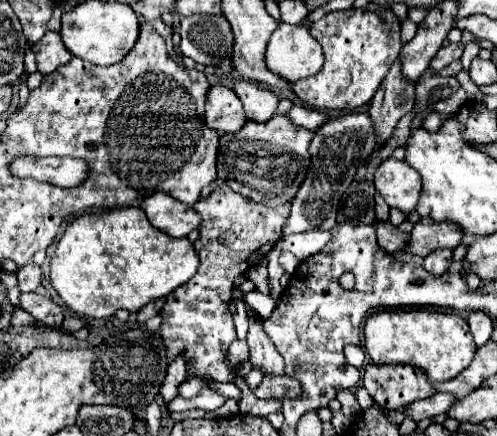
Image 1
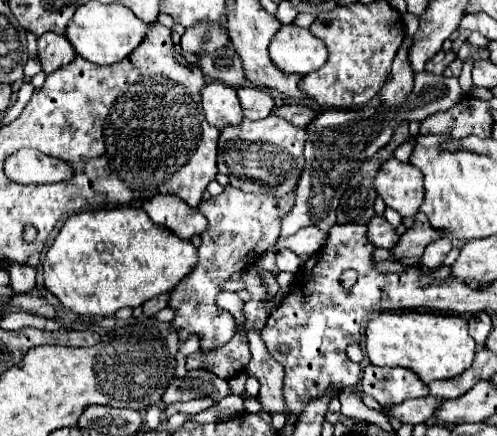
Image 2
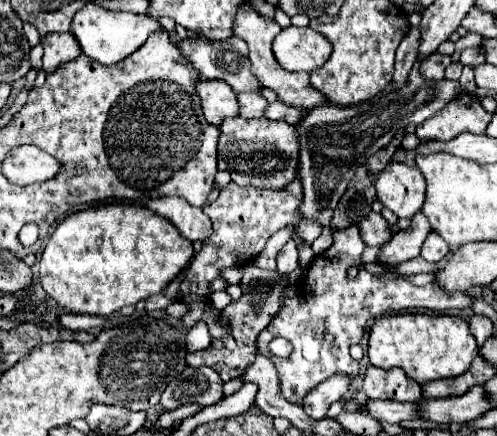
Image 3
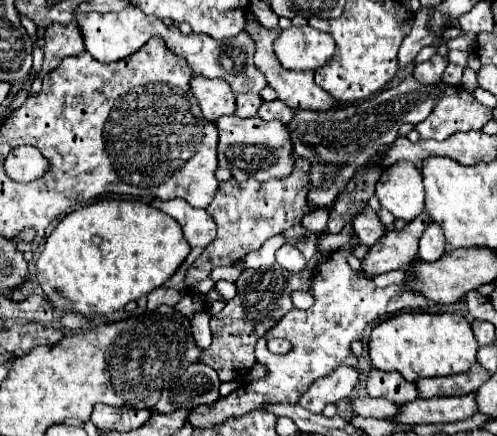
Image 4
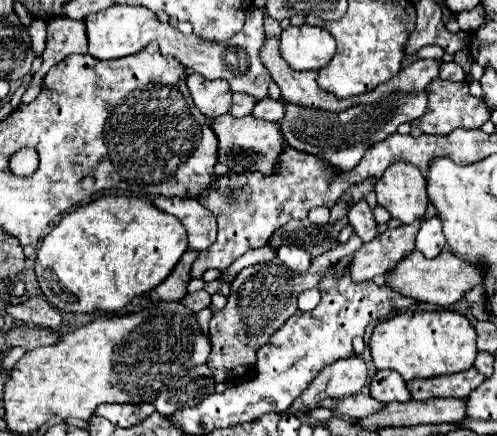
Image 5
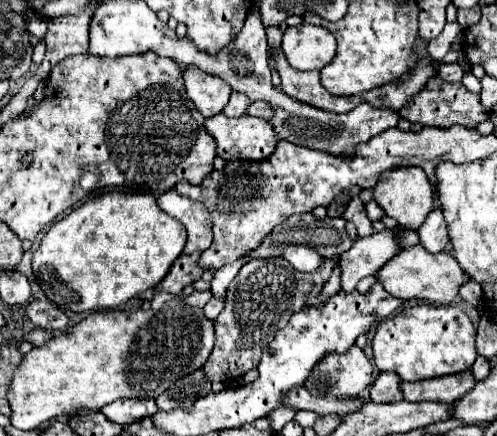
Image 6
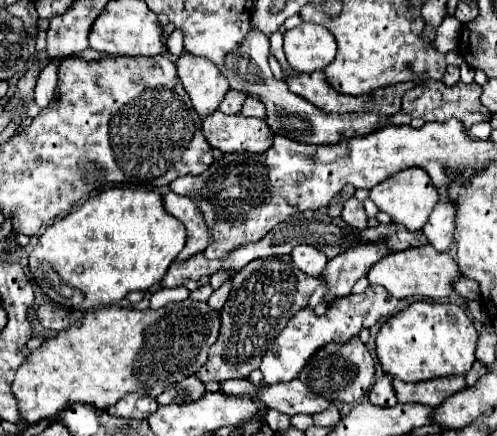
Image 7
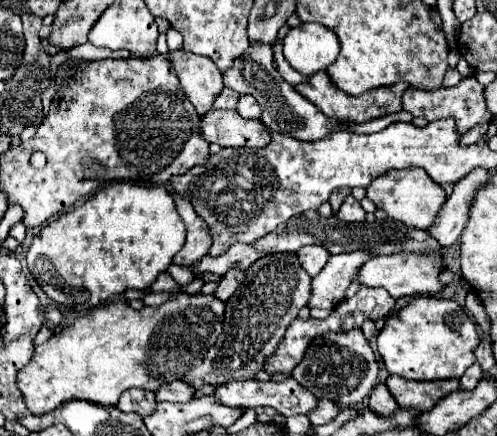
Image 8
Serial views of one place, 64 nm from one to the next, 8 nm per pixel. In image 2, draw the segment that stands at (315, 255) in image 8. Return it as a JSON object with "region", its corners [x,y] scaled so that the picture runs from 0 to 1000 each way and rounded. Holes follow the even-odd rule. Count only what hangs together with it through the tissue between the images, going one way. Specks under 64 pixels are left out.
{"region":[[[567,569],[555,583],[555,610],[559,610],[563,624],[588,624],[588,628],[596,628],[600,615],[604,615],[604,596],[600,596],[600,587],[584,569]]]}

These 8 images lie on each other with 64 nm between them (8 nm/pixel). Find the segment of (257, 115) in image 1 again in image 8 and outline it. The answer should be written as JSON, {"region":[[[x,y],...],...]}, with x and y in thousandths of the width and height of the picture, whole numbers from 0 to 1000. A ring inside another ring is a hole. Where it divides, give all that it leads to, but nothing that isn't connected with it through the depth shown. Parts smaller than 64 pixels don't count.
{"region":[[[451,202],[435,229],[431,229],[431,248],[447,248],[447,252],[471,252],[475,248],[475,229],[479,229],[479,216],[467,206],[467,202]]]}

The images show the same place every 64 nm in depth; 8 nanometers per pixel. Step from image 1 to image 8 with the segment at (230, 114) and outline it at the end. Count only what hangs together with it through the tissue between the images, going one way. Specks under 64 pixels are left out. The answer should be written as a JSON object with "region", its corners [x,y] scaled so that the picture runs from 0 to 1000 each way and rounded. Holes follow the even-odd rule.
{"region":[[[374,115],[338,119],[338,138],[346,142],[362,179],[366,206],[378,220],[378,229],[390,239],[394,257],[402,266],[423,257],[427,229],[451,202],[447,170],[435,156],[435,147],[427,147],[419,128],[398,128]]]}

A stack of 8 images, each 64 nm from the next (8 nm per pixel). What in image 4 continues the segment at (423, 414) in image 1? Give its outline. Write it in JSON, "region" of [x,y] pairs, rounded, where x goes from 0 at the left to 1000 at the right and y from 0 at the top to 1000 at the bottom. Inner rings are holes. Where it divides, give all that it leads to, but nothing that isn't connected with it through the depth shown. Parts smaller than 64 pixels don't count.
{"region":[[[716,913],[704,922],[704,940],[712,954],[728,954],[728,959],[761,959],[761,963],[789,963],[789,954],[801,945],[801,931],[781,922],[781,917],[765,917],[765,913]]]}

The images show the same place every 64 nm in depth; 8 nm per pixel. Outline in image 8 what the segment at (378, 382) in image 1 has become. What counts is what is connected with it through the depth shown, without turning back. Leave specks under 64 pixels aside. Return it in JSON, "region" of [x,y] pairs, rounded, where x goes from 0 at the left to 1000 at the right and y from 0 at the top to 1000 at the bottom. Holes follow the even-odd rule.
{"region":[[[761,881],[748,894],[740,936],[748,936],[748,945],[757,945],[761,954],[773,954],[773,959],[793,954],[801,945],[801,927],[797,927],[797,917],[789,917],[789,904],[781,899],[781,890],[773,890],[773,881]]]}

